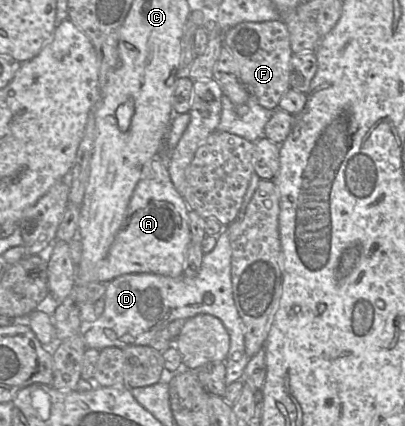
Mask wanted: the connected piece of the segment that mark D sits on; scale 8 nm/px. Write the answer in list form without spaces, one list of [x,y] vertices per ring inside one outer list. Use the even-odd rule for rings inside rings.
[[[228,228],[217,235],[215,248],[204,254],[200,271],[194,278],[171,278],[156,274],[124,274],[106,284],[105,310],[94,327],[83,334],[87,348],[148,346],[155,335],[175,320],[188,320],[198,314],[217,317],[230,336],[225,360],[226,385],[242,380],[249,357],[245,351],[244,323],[233,298],[231,244]]]

